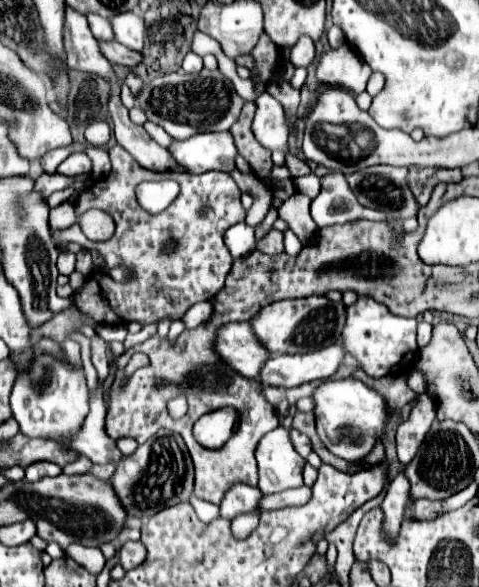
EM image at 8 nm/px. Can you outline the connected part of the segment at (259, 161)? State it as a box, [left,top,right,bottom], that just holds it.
[231,102,273,178]

